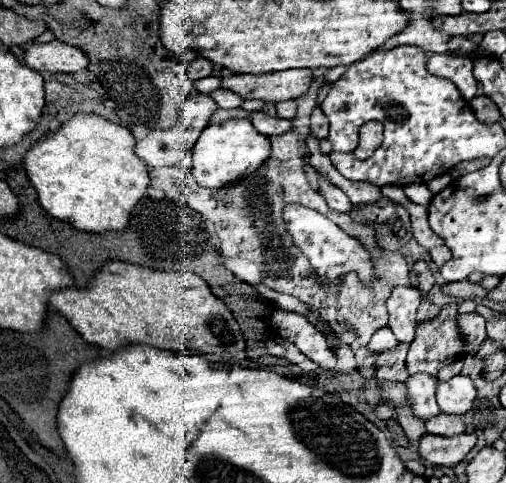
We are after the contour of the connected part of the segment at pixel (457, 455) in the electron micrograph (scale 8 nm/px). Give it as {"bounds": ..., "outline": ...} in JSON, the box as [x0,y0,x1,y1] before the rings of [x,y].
{"bounds":[419,434,475,466],"outline":[[[425,434],[419,440],[419,454],[427,464],[433,466],[455,466],[459,464],[469,450],[475,446],[475,434],[459,434],[459,436],[435,436]]]}

